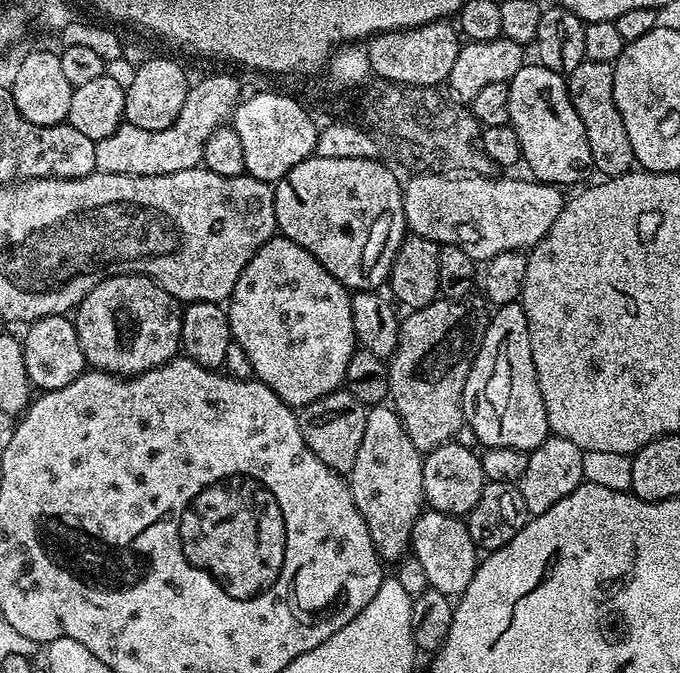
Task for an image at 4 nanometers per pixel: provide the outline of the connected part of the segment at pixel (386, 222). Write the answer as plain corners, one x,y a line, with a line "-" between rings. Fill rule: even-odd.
315,154
308,157
307,160
298,162
298,166
294,166
282,179
275,181
274,210
276,211
276,226
279,235
284,236
290,242
294,242
298,246
302,246
310,254
314,254
314,258
318,258
318,262
345,288
355,292
370,292
380,290
387,285
388,275
392,269
392,263
398,252
398,246
404,240
406,235
406,225
404,223
404,193
402,191
401,181
396,181
396,176
387,168
386,165
380,164
379,159
367,160
366,158
322,158

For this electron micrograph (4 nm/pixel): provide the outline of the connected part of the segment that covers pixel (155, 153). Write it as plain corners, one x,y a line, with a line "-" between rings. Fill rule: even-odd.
208,76
189,87
182,110
166,130
142,130
142,126
122,123
106,138
96,141
94,162
97,172
127,176
178,174
178,170
201,167
206,138
221,127
236,111
242,91
240,81
232,76

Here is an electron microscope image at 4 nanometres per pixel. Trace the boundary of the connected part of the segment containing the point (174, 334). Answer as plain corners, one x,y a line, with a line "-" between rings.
129,274
111,276
98,282
98,286
94,286
94,290
90,290
90,294
76,305
74,323
85,361
97,372
111,372
113,376
127,378
162,366
181,351
181,315
181,305
161,284
155,284
148,276

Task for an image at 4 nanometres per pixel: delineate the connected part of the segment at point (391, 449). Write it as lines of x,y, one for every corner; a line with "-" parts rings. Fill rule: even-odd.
386,404
368,408
365,433
348,481
355,506
367,522
371,540
383,561
399,561
409,551
413,522
424,508
423,457
410,442
394,408

